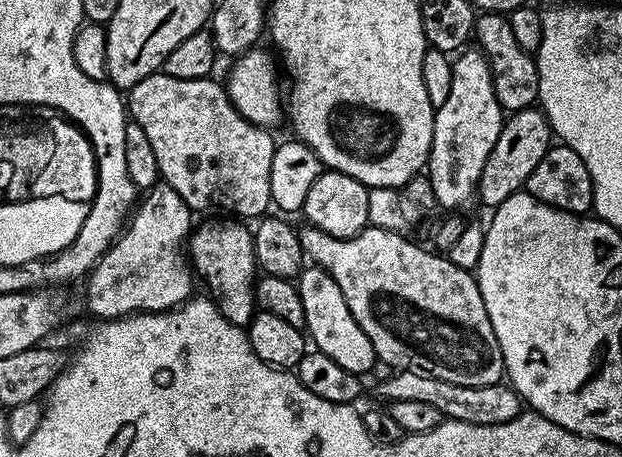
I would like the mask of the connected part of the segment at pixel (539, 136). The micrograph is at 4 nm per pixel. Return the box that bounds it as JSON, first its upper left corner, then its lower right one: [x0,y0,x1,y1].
[477,107,553,210]

